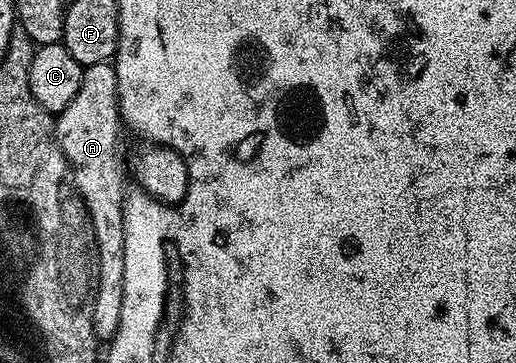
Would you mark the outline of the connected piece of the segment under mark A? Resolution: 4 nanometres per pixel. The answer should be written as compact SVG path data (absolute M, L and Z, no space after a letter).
M111 61L105 63L93 63L86 66L81 79L81 88L77 91L77 95L73 99L73 103L69 103L69 107L65 107L65 111L61 111L54 118L55 122L55 142L61 147L61 151L65 155L68 166L73 170L73 184L83 199L83 206L86 207L87 213L91 217L93 223L93 231L95 232L95 242L97 243L97 251L99 252L99 286L95 289L95 302L93 303L93 331L96 338L100 342L110 342L115 336L115 332L119 330L121 323L121 299L123 298L123 284L125 283L125 239L123 238L123 202L125 200L125 192L123 193L123 169L119 166L119 125L121 129L121 114L119 112L119 92L117 91L117 75L115 67Z

